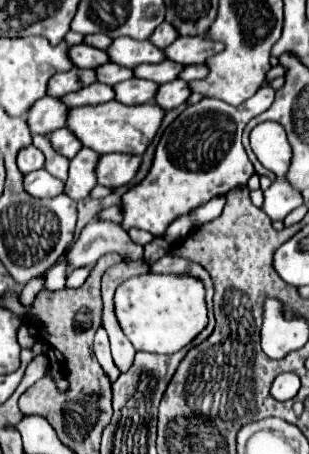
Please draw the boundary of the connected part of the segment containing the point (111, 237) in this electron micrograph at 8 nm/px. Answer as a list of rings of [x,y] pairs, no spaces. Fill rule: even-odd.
[[[93,220],[83,228],[79,240],[65,256],[73,270],[79,266],[93,266],[107,252],[117,252],[124,259],[138,260],[143,258],[144,248],[134,243],[119,224]]]

